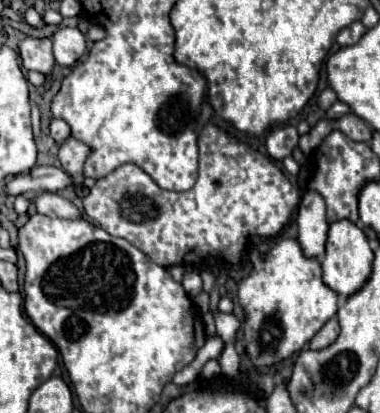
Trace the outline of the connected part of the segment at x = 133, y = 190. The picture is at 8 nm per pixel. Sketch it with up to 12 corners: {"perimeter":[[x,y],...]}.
{"perimeter":[[209,123],[191,191],[127,163],[95,183],[91,223],[161,267],[277,235],[299,191]]}

